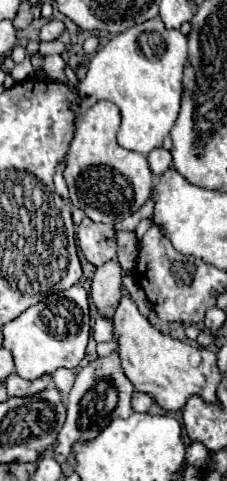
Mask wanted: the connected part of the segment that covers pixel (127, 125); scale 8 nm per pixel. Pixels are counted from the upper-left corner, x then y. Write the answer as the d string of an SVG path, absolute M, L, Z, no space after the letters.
M160 18L136 24L126 32L116 34L92 56L88 74L78 84L84 108L90 108L100 100L114 102L122 112L118 144L122 148L148 154L162 146L178 118L186 52L186 36L180 30L164 28Z

